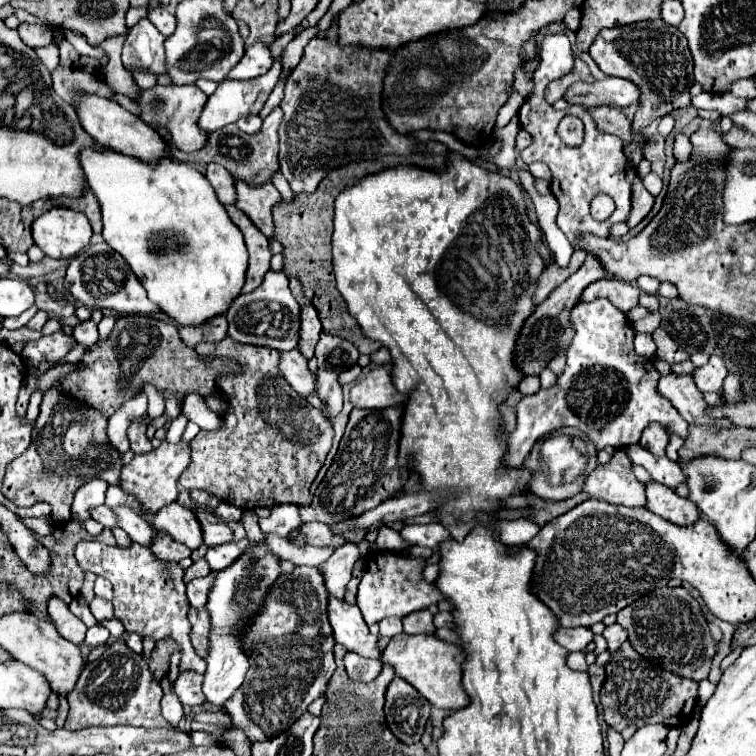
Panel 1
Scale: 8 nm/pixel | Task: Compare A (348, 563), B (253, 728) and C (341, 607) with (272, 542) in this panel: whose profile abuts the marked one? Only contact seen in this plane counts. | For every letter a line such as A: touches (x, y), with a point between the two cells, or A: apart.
A: touches (328, 558)
B: touches (307, 565)
C: apart

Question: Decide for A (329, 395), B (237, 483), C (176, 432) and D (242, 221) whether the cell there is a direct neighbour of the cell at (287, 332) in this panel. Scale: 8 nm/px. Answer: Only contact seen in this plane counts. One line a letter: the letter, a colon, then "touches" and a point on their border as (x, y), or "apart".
A: apart
B: touches (253, 344)
C: apart
D: touches (259, 284)

